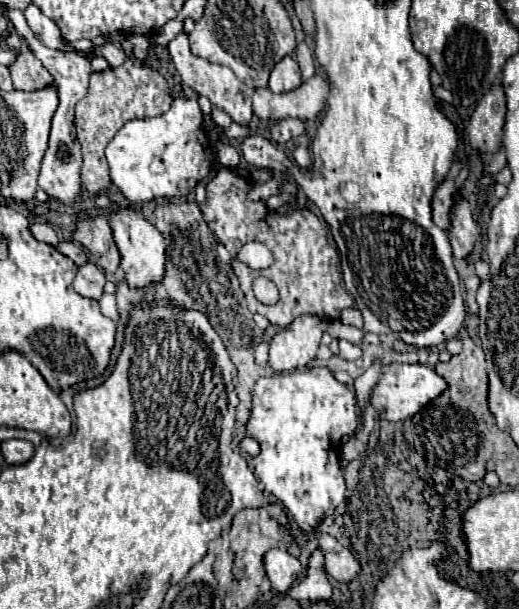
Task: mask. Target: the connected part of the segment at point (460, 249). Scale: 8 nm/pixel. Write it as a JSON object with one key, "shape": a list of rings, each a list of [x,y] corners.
{"shape":[[[458,198],[452,208],[452,226],[450,226],[450,244],[454,250],[454,258],[458,262],[466,262],[478,242],[478,224],[472,218],[470,206],[466,198]]]}

